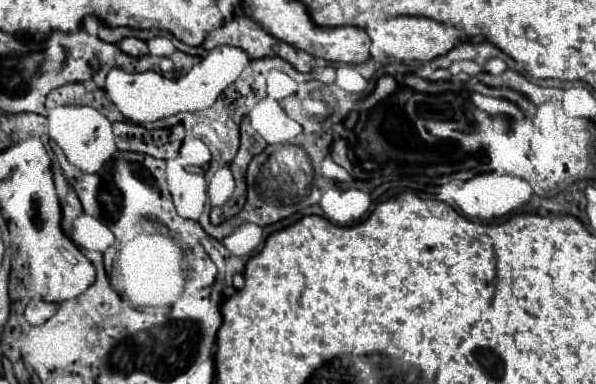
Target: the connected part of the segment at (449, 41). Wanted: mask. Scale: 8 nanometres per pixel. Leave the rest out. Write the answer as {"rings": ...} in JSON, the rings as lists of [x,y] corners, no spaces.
{"rings":[[[397,16],[397,18],[377,22],[377,24],[369,26],[367,34],[373,40],[373,48],[383,50],[387,56],[403,60],[403,62],[409,62],[409,60],[431,62],[431,60],[451,52],[461,40],[461,30],[459,28],[455,28],[451,24],[431,20],[427,16]]]}

